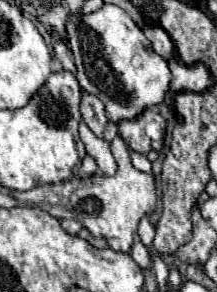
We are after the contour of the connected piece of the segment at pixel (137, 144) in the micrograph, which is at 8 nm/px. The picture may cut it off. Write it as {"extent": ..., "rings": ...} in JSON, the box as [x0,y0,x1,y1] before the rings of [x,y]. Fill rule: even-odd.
{"extent":[119,109,165,155],"rings":[[[147,109],[139,119],[135,121],[121,121],[119,125],[119,135],[125,139],[125,143],[133,149],[139,151],[143,155],[147,155],[149,151],[155,149],[157,143],[161,143],[163,147],[163,135],[165,135],[165,119],[155,111],[155,109]],[[149,123],[157,123],[161,127],[159,137],[153,137],[147,133],[147,125]]]}

